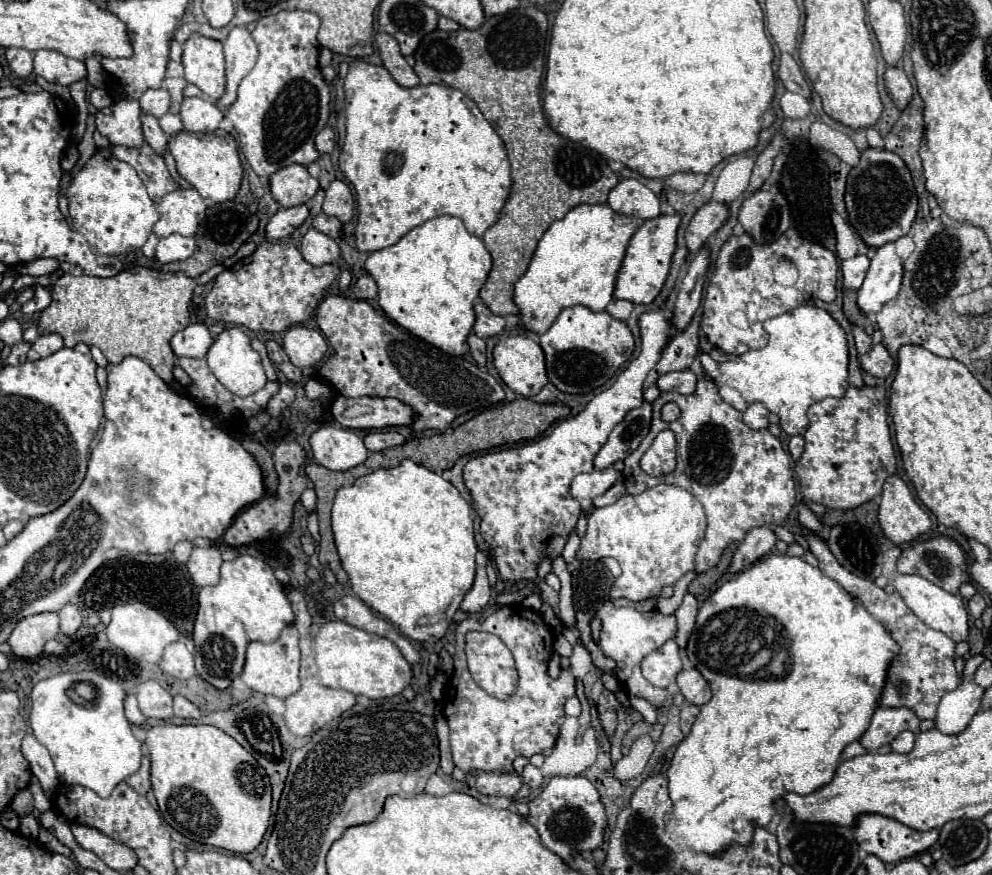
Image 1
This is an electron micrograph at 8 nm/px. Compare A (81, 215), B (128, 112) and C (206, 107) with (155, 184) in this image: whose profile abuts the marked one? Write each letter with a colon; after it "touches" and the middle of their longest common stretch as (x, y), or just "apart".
A: touches (136, 172)
B: touches (128, 146)
C: apart

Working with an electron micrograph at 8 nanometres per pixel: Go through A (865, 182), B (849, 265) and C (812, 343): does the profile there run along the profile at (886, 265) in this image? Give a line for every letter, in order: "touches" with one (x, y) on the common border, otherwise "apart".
A: touches (885, 244)
B: touches (864, 275)
C: apart

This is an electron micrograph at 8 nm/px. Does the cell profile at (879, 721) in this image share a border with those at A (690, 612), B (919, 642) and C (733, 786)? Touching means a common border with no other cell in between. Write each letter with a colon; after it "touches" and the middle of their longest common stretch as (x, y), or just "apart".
A: apart
B: touches (901, 706)
C: touches (868, 723)

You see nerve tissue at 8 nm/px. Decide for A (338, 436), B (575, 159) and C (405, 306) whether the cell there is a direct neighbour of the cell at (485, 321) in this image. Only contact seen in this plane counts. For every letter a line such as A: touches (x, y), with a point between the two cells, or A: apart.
A: apart
B: touches (490, 310)
C: touches (474, 314)

